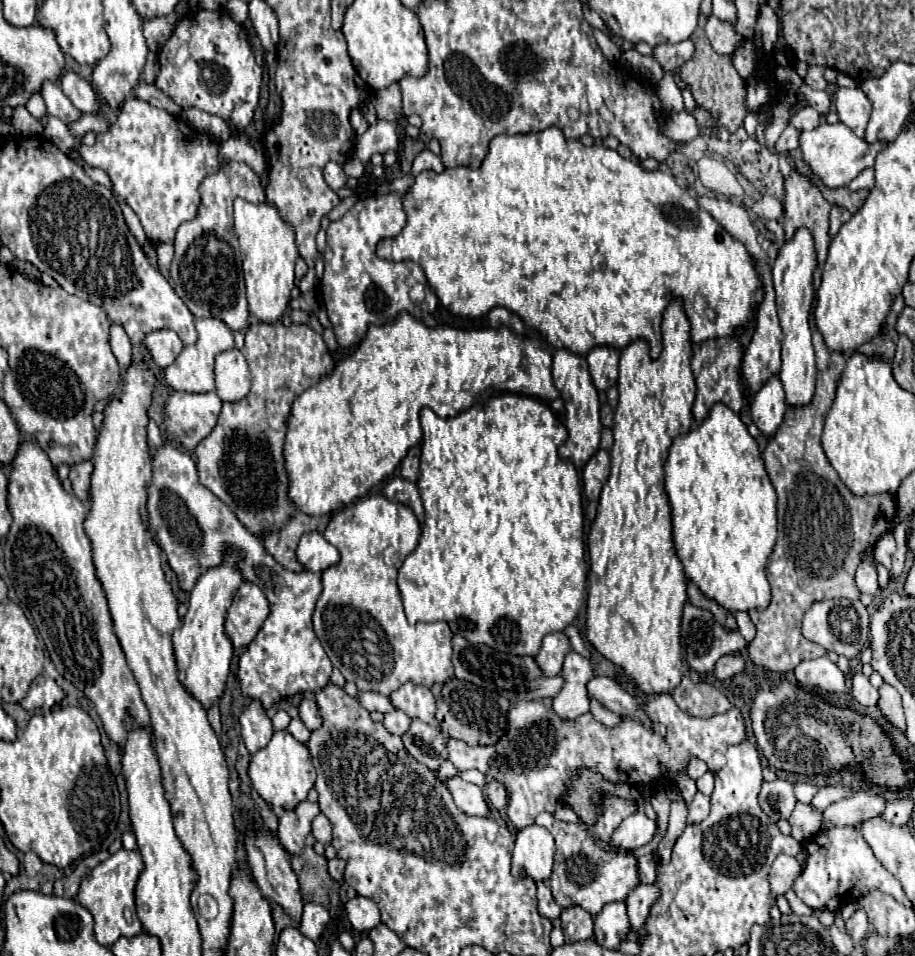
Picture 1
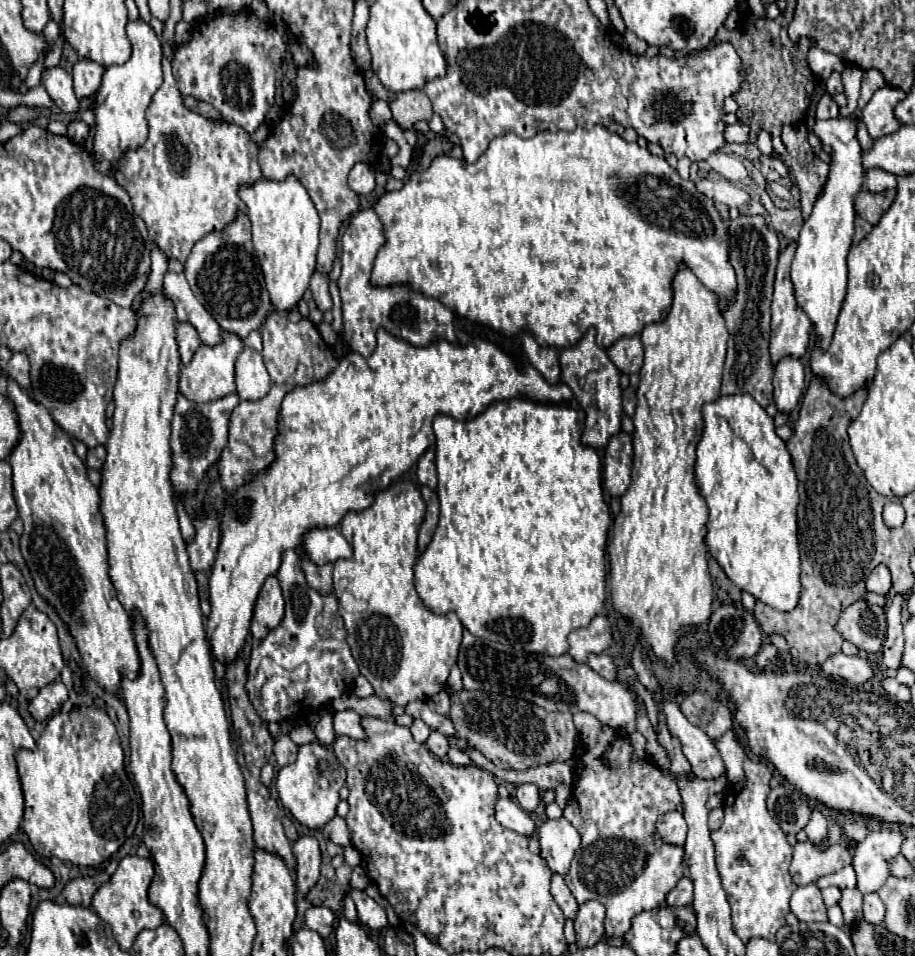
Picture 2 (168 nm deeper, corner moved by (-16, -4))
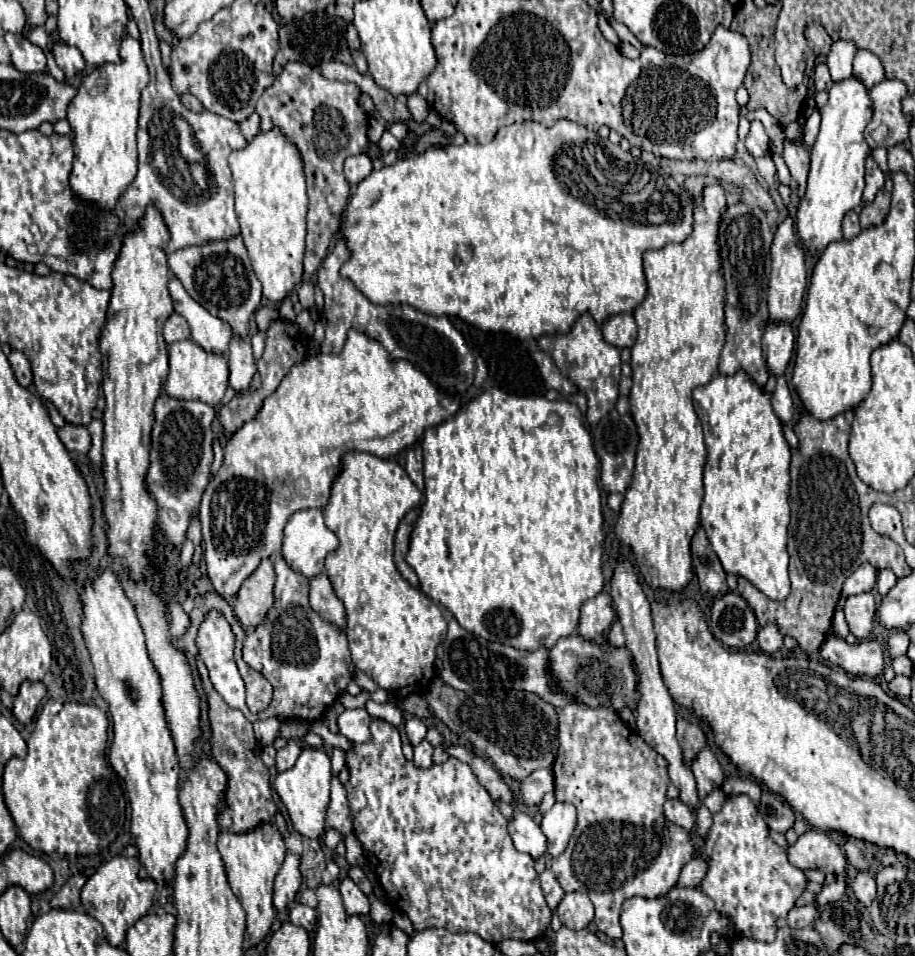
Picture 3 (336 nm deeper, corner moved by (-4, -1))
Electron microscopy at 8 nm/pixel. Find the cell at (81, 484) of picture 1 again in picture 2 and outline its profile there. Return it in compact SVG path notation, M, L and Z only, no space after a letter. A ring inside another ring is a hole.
M94 447L94 449L90 449L88 451L88 459L86 459L86 467L90 467L90 469L102 469L102 465L104 465L104 461L106 461L106 449L104 447Z

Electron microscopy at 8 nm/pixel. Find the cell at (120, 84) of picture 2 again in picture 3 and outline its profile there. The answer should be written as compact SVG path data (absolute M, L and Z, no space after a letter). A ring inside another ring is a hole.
M132 36L124 38L120 56L120 64L106 64L102 70L90 70L68 106L68 122L74 132L74 168L70 172L70 190L76 198L92 202L102 210L114 210L120 196L136 176L138 104L140 92L150 80L138 40Z

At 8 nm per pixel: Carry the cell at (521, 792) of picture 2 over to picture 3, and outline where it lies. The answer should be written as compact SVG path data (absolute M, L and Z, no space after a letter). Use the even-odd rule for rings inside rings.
M536 770L520 784L520 800L526 806L540 804L544 794L554 792L554 774L552 770Z

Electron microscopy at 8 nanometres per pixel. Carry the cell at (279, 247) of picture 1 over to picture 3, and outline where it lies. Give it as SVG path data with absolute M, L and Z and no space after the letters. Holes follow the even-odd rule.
M272 128L268 132L258 132L254 140L246 144L244 150L234 150L230 154L230 168L232 168L234 188L236 188L236 214L254 272L262 282L264 296L272 302L282 302L294 290L294 286L302 282L308 196L306 196L304 164L300 158L300 150L296 150L292 138L288 138L280 128Z

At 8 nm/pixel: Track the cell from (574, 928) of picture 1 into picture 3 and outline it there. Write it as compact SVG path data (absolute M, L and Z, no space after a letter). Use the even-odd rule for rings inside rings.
M570 892L562 898L562 902L556 908L556 914L560 916L562 924L572 930L586 928L594 918L594 906L586 894Z

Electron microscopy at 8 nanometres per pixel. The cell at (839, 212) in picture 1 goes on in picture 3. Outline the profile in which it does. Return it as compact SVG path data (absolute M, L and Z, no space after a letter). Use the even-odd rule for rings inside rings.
M850 210L844 220L842 220L842 232L844 232L844 238L850 240L854 236L860 234L860 222L858 222L858 210Z

